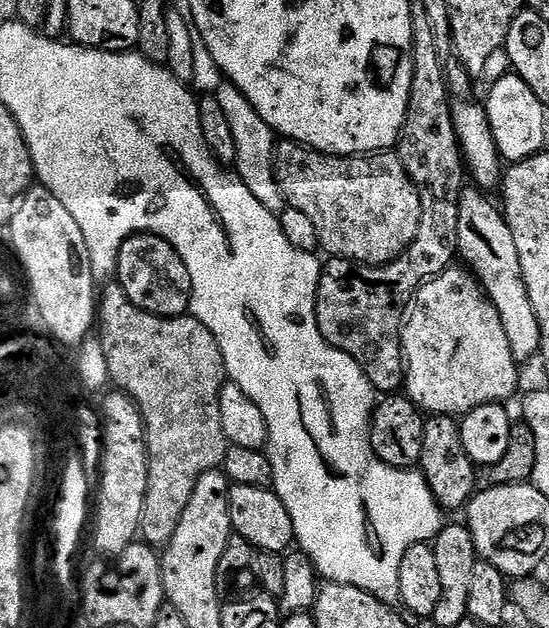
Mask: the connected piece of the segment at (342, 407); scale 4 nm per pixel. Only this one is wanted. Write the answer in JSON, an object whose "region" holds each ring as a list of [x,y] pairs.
{"region":[[[70,42],[70,52],[66,52],[66,60],[70,60],[70,64],[66,64],[66,88],[70,88],[70,92],[66,92],[66,100],[62,100],[62,104],[66,104],[66,108],[62,108],[62,112],[66,112],[66,116],[62,116],[62,120],[66,120],[66,124],[62,124],[62,140],[42,140],[42,145],[38,144],[38,140],[26,140],[26,145],[30,147],[37,183],[43,188],[52,190],[52,194],[62,196],[61,204],[67,208],[68,214],[72,214],[72,218],[80,226],[80,231],[84,233],[84,242],[88,246],[88,254],[95,273],[102,274],[109,268],[111,271],[112,268],[112,241],[106,234],[106,216],[122,220],[122,228],[118,228],[118,232],[122,232],[125,240],[128,238],[126,232],[131,236],[140,232],[150,232],[153,236],[167,240],[180,254],[180,258],[184,258],[184,266],[188,266],[188,274],[192,278],[189,315],[197,318],[214,335],[222,351],[229,383],[238,386],[247,398],[260,408],[264,422],[267,423],[267,442],[264,451],[272,466],[274,479],[272,487],[280,502],[284,502],[288,518],[292,518],[297,547],[310,557],[317,575],[323,581],[356,586],[360,590],[370,592],[377,600],[382,600],[391,606],[397,605],[400,558],[404,558],[408,546],[433,541],[444,527],[444,519],[442,520],[444,512],[434,499],[434,494],[421,471],[388,466],[372,450],[370,417],[376,400],[373,400],[375,397],[372,395],[368,378],[364,370],[354,361],[353,356],[333,348],[318,329],[314,304],[318,301],[318,283],[322,277],[323,261],[318,261],[317,255],[296,250],[296,246],[292,246],[292,242],[284,238],[284,230],[280,226],[278,216],[260,206],[252,190],[248,190],[248,186],[244,186],[244,182],[238,179],[233,171],[219,164],[215,156],[206,156],[206,148],[202,148],[204,136],[198,136],[200,124],[198,100],[190,93],[191,89],[187,85],[181,84],[170,73],[169,68],[154,64],[138,50],[102,52],[99,48],[84,48],[73,42]]]}

